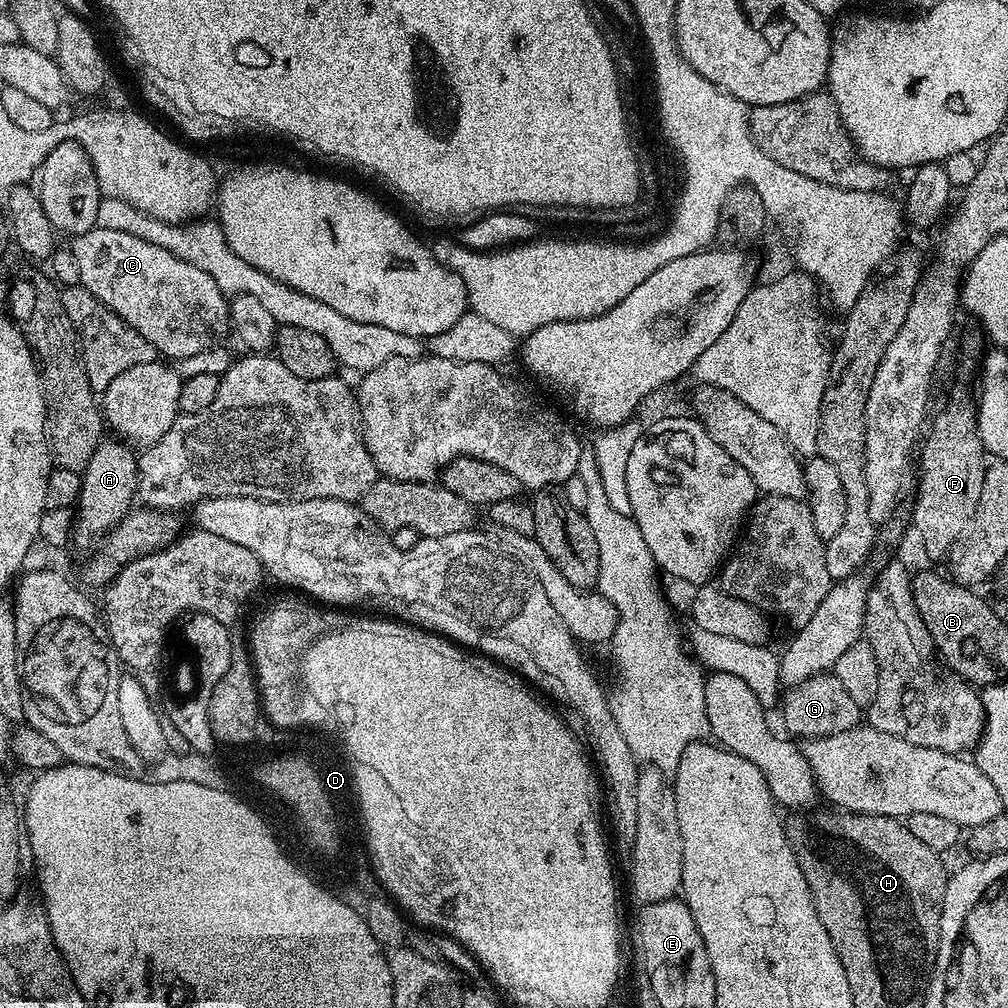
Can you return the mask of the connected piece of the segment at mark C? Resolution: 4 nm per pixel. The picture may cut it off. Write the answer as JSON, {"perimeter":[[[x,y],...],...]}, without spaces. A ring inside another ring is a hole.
{"perimeter":[[[94,227],[89,232],[75,233],[71,240],[70,251],[78,266],[80,284],[88,288],[98,302],[152,343],[161,357],[177,362],[194,354],[202,354],[221,339],[219,336],[224,331],[229,331],[229,297],[218,290],[218,282],[214,282],[206,270],[198,270],[198,266],[170,254],[170,250],[162,250],[162,246],[154,246],[154,242],[134,238],[134,234],[126,234],[122,230]]]}

